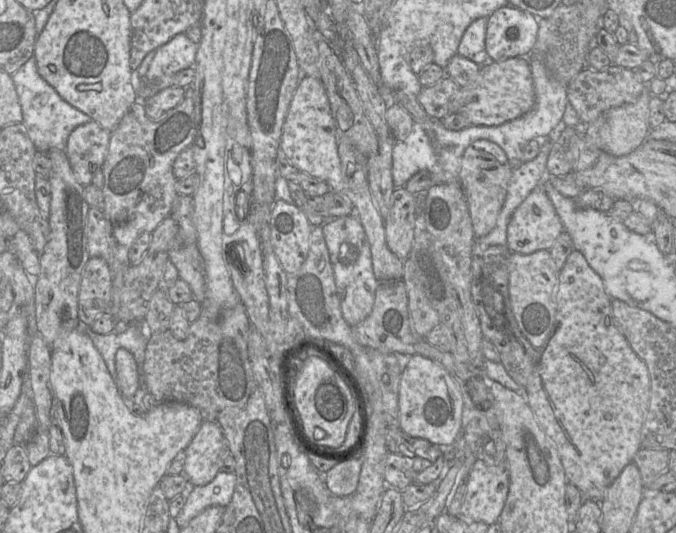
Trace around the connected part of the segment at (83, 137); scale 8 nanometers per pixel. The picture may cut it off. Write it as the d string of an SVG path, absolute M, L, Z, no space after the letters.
M91 120L77 126L69 135L66 153L76 179L83 186L92 183L94 174L102 169L111 131Z

